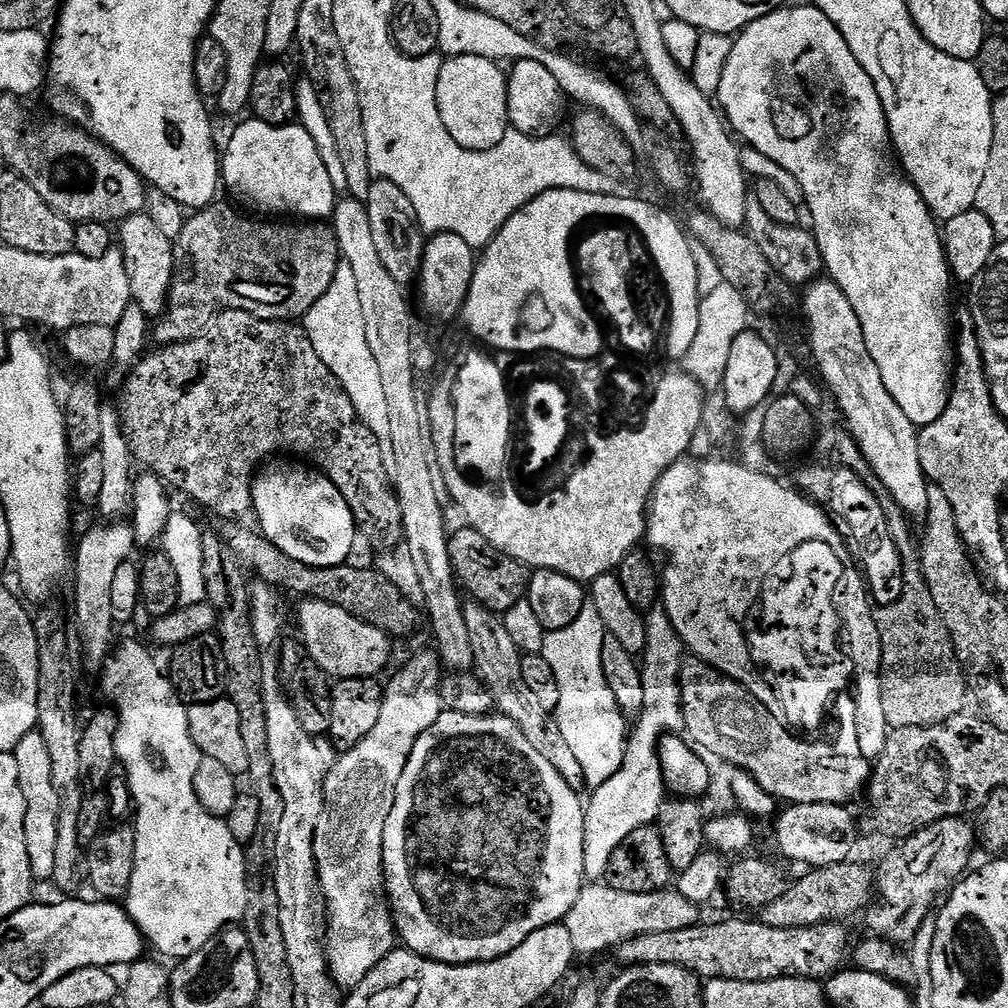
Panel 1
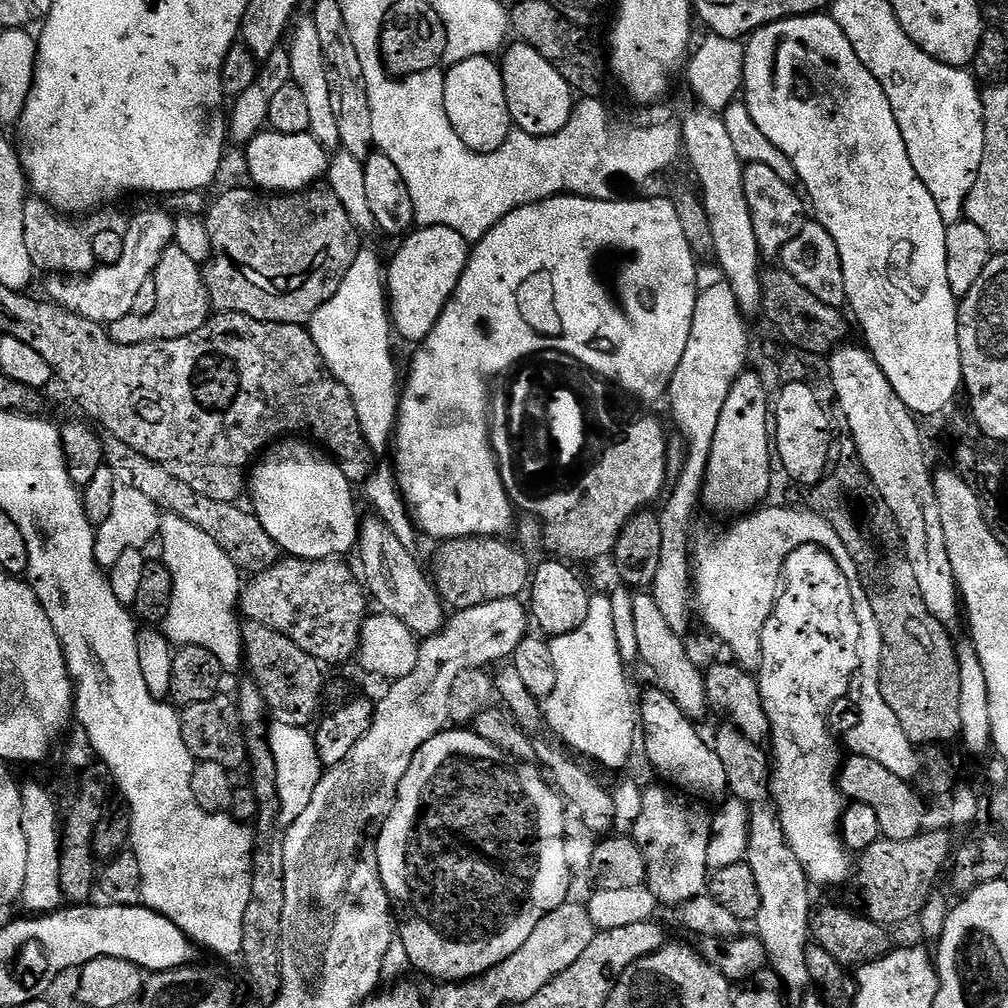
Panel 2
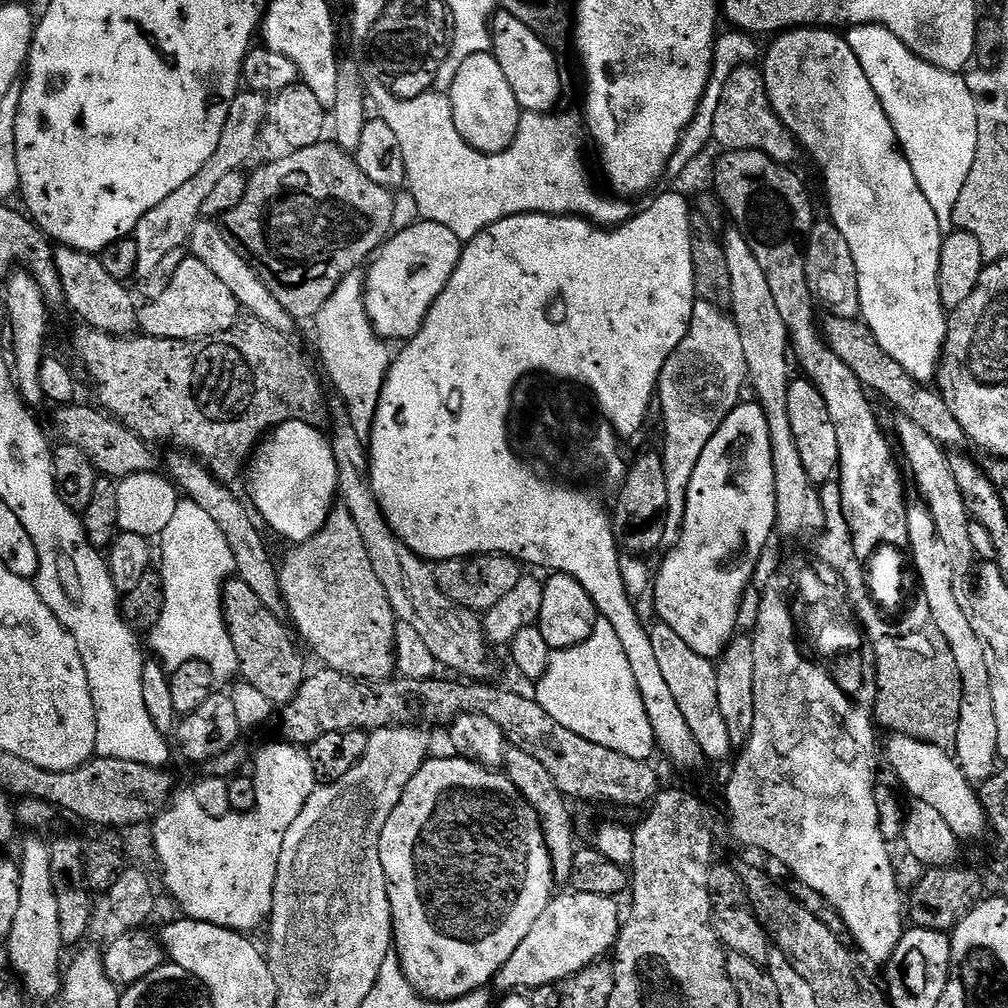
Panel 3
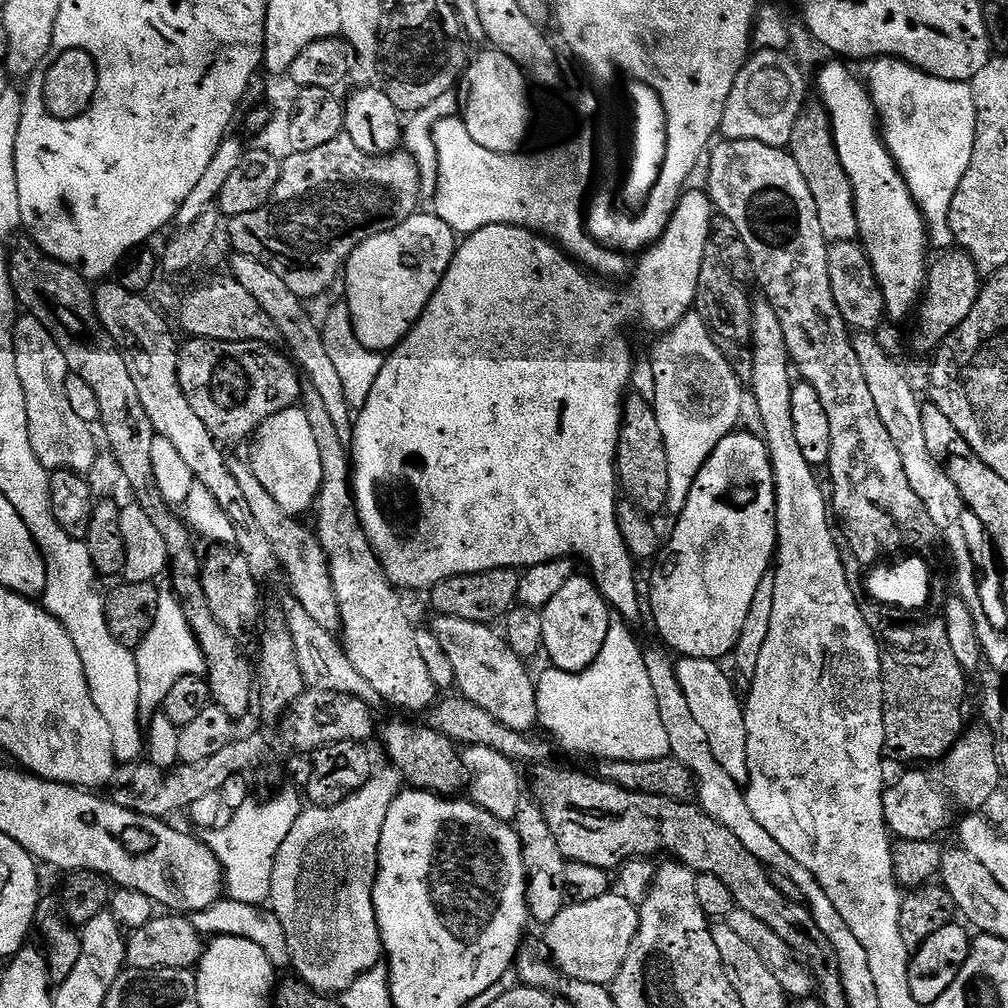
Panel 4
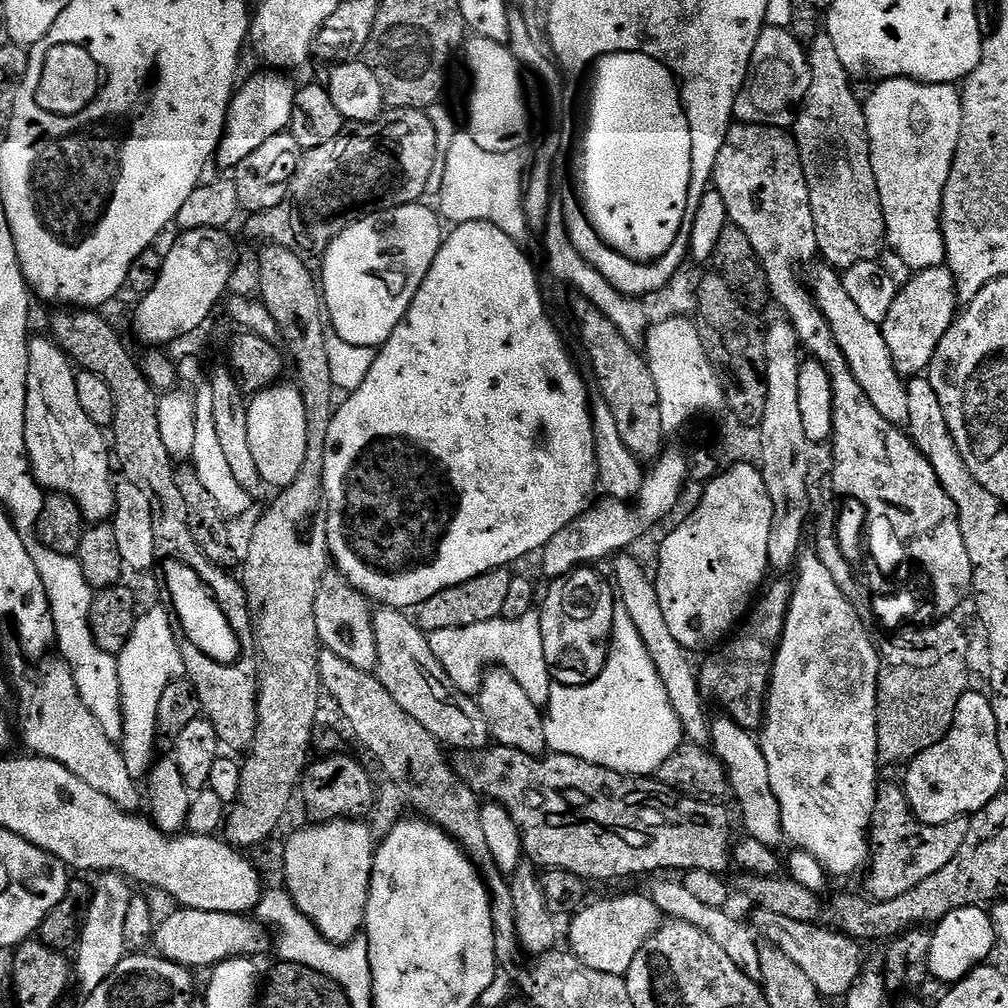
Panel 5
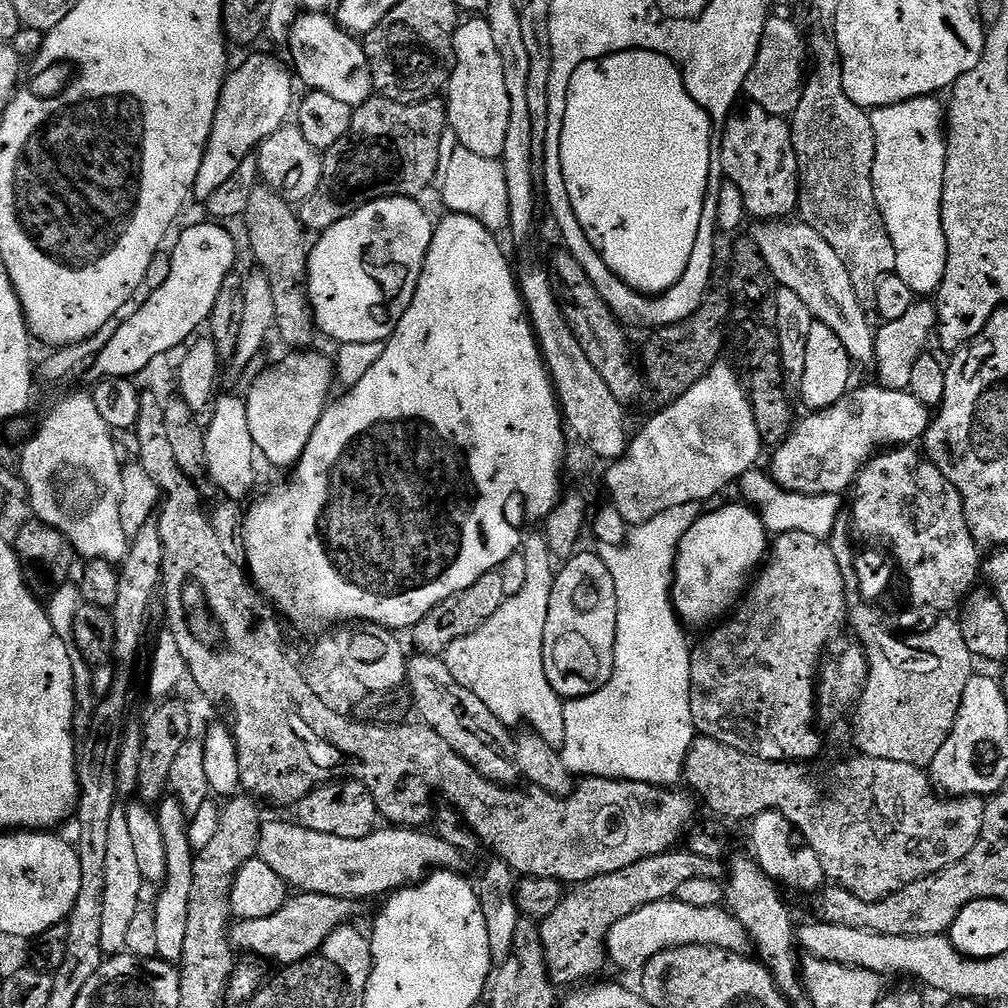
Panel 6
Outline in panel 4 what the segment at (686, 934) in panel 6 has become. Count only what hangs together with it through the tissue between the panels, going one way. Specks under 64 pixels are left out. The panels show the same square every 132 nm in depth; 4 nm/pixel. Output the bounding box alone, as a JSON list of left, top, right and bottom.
[543,894,639,986]

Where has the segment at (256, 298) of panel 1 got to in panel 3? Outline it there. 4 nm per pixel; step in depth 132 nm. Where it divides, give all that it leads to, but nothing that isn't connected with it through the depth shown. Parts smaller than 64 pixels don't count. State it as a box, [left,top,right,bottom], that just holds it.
[222,142,396,321]

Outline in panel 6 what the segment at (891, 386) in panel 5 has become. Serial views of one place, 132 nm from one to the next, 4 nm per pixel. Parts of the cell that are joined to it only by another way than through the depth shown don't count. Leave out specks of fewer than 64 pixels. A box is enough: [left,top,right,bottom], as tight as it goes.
[750,218,876,365]

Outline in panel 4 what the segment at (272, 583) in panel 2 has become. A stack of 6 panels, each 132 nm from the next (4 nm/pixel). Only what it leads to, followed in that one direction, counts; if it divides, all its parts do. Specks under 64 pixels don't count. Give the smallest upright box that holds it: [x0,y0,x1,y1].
[299,383,438,712]

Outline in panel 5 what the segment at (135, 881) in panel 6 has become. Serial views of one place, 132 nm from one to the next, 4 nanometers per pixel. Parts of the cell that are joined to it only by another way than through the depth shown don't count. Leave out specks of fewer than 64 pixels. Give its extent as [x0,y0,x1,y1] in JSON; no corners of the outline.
[74,872,134,993]

